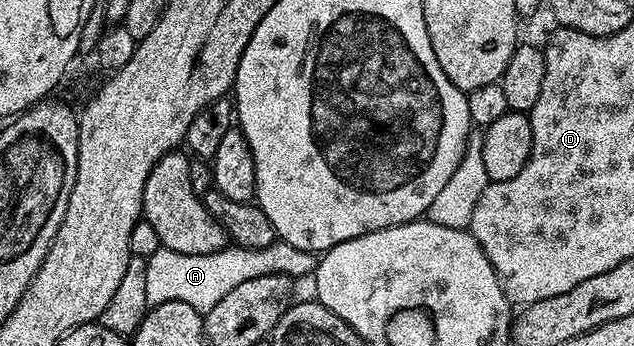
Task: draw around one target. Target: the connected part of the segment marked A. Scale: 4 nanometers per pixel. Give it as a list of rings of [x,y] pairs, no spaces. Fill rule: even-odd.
[[[276,239],[274,244],[264,248],[241,248],[228,246],[213,254],[177,254],[177,250],[160,247],[157,254],[147,259],[145,266],[145,298],[148,305],[165,302],[185,302],[193,310],[206,314],[234,290],[241,282],[250,282],[262,276],[310,277],[316,269],[317,256],[314,252],[297,250],[284,240]]]

